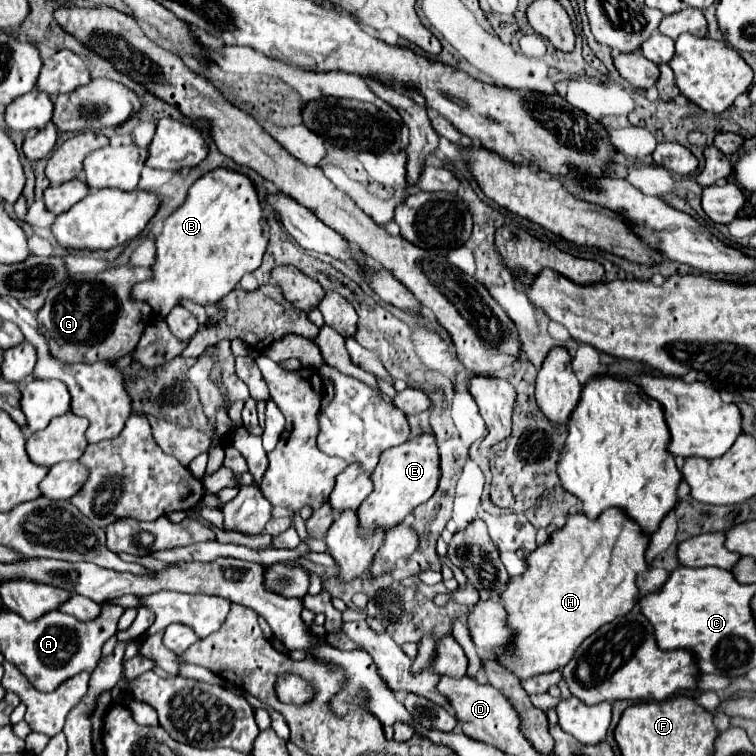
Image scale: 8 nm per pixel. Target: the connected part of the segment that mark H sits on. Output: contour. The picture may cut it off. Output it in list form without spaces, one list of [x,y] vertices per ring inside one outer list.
[[[608,508],[594,520],[584,512],[568,514],[566,524],[552,532],[546,544],[540,544],[526,556],[526,572],[510,578],[506,590],[500,594],[502,606],[506,610],[506,626],[512,630],[512,642],[494,658],[518,680],[564,668],[584,638],[618,616],[626,616],[636,606],[640,598],[636,580],[642,570],[648,570],[648,544],[650,536],[646,536],[640,524],[620,508]]]

